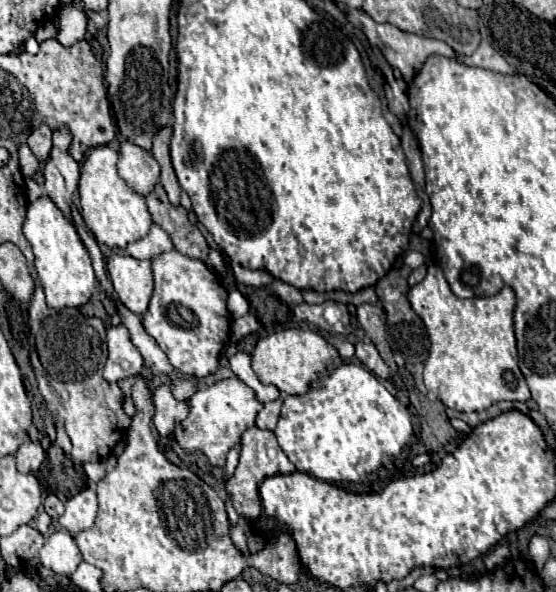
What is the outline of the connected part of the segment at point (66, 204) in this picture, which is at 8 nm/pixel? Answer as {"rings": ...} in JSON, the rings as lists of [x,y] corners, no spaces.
{"rings":[[[58,128],[54,132],[54,148],[50,154],[50,160],[44,164],[44,172],[42,172],[44,184],[39,185],[28,177],[25,177],[25,184],[29,202],[46,196],[62,210],[62,214],[66,214],[66,220],[74,224],[72,208],[78,194],[80,166],[68,154],[70,142],[72,142],[72,136],[68,128]]]}

